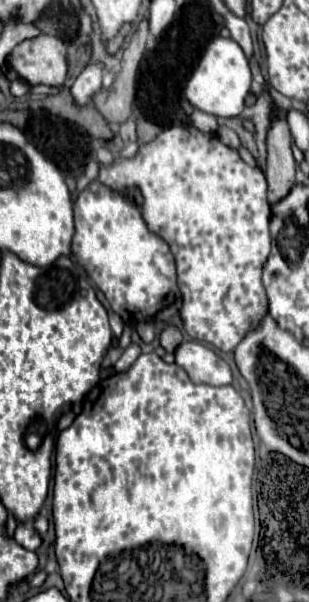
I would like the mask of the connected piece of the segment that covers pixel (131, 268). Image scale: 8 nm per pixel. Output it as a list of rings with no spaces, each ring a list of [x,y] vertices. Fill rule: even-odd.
[[[94,181],[90,183],[74,203],[74,225],[76,233],[72,239],[72,255],[74,259],[88,271],[90,281],[106,295],[114,313],[122,317],[124,323],[132,325],[134,321],[148,321],[162,309],[170,307],[176,299],[176,263],[168,243],[150,233],[136,205],[128,203],[120,193],[108,189],[106,185]]]

